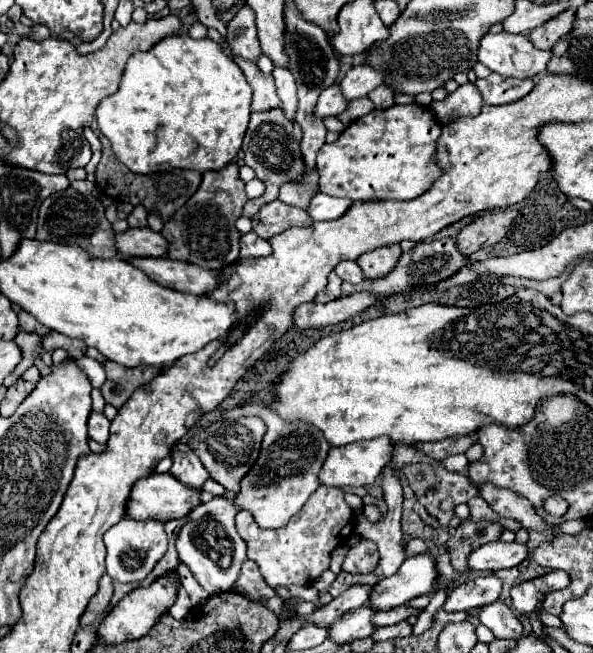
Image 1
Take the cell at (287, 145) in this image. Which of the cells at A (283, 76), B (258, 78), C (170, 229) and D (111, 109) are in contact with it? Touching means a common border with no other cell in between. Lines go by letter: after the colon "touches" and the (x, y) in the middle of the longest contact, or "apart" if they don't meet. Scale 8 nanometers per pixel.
A: touches (286, 114)
B: touches (266, 111)
C: touches (243, 206)
D: touches (245, 131)

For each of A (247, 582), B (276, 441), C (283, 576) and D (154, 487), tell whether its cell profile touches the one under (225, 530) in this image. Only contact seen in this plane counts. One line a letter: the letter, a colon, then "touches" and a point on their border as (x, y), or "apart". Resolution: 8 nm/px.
A: touches (239, 575)
B: touches (232, 503)
C: touches (240, 535)
D: touches (193, 509)

